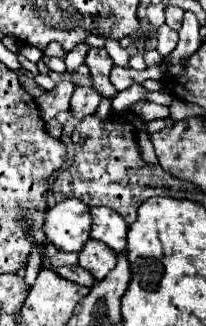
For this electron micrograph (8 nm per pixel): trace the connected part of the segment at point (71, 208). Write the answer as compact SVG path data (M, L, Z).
M68 198L46 210L44 234L60 252L80 252L90 238L90 224L88 206Z

